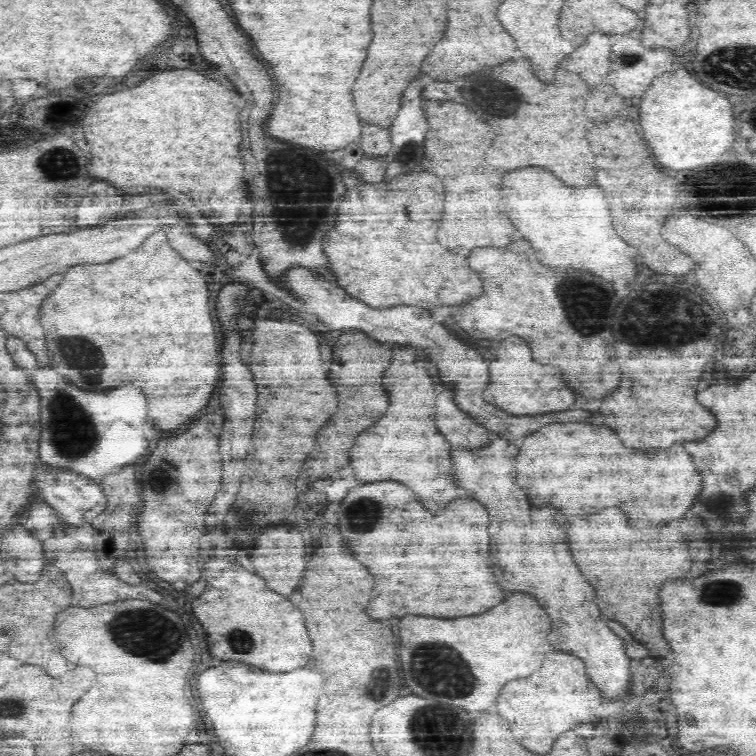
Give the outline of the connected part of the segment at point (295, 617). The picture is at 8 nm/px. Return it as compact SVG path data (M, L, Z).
M240 564L234 570L218 570L208 576L208 582L218 594L194 598L193 612L204 624L210 654L222 660L238 660L262 666L272 672L288 672L308 666L314 646L302 612L294 612L294 602L268 588L266 580L249 572Z

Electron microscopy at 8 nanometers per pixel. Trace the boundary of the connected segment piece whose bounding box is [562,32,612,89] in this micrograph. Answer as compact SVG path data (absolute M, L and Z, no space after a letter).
M592 32L584 38L584 42L562 62L562 68L578 72L590 88L602 82L608 72L610 52L610 36L602 32Z

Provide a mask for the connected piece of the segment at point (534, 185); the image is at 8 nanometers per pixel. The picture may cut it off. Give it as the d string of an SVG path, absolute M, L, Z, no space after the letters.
M538 166L516 168L502 176L502 192L508 200L506 214L538 252L538 260L550 266L576 266L608 280L632 276L636 248L618 236L612 224L606 192L598 186L574 188L554 172Z

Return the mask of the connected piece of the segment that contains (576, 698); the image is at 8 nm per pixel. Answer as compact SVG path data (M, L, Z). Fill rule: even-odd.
M554 650L540 670L506 682L498 698L498 712L506 716L516 740L522 746L544 754L552 748L560 732L570 730L578 722L586 722L602 704L602 692L590 678L586 674L586 662L570 652Z

